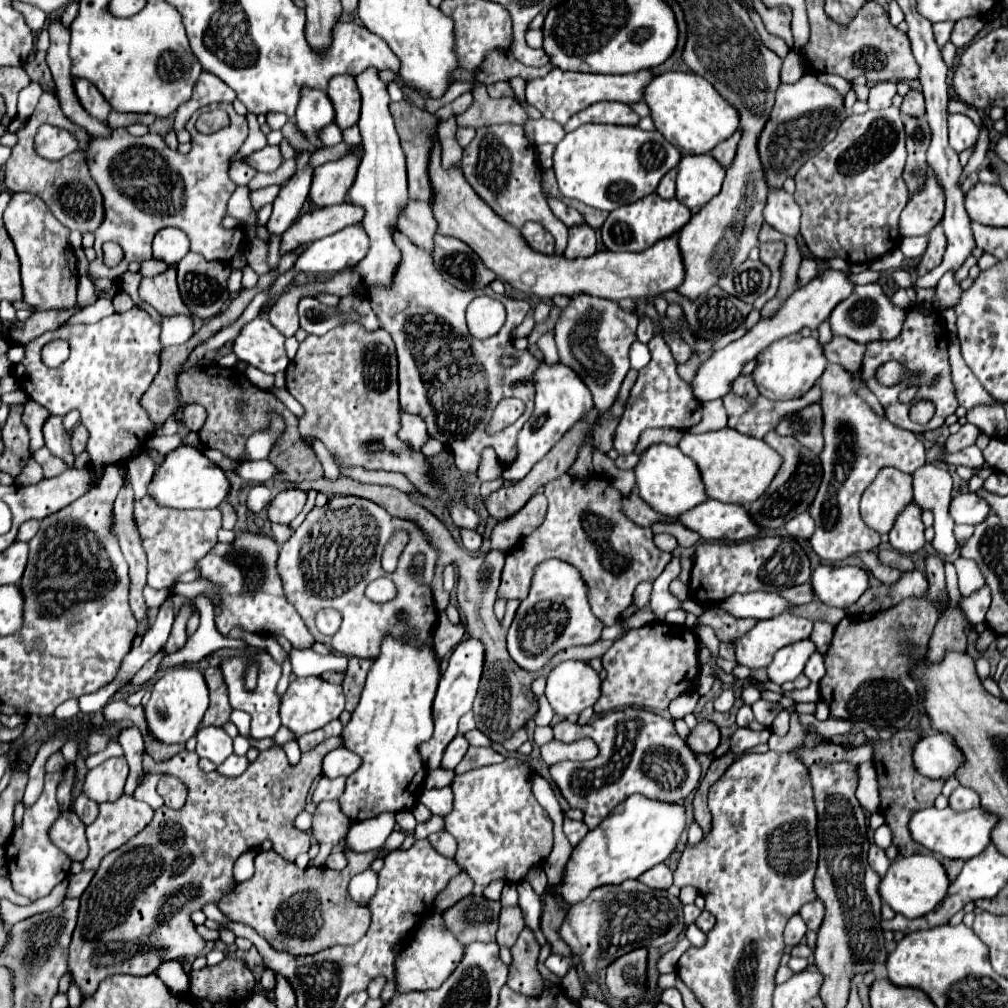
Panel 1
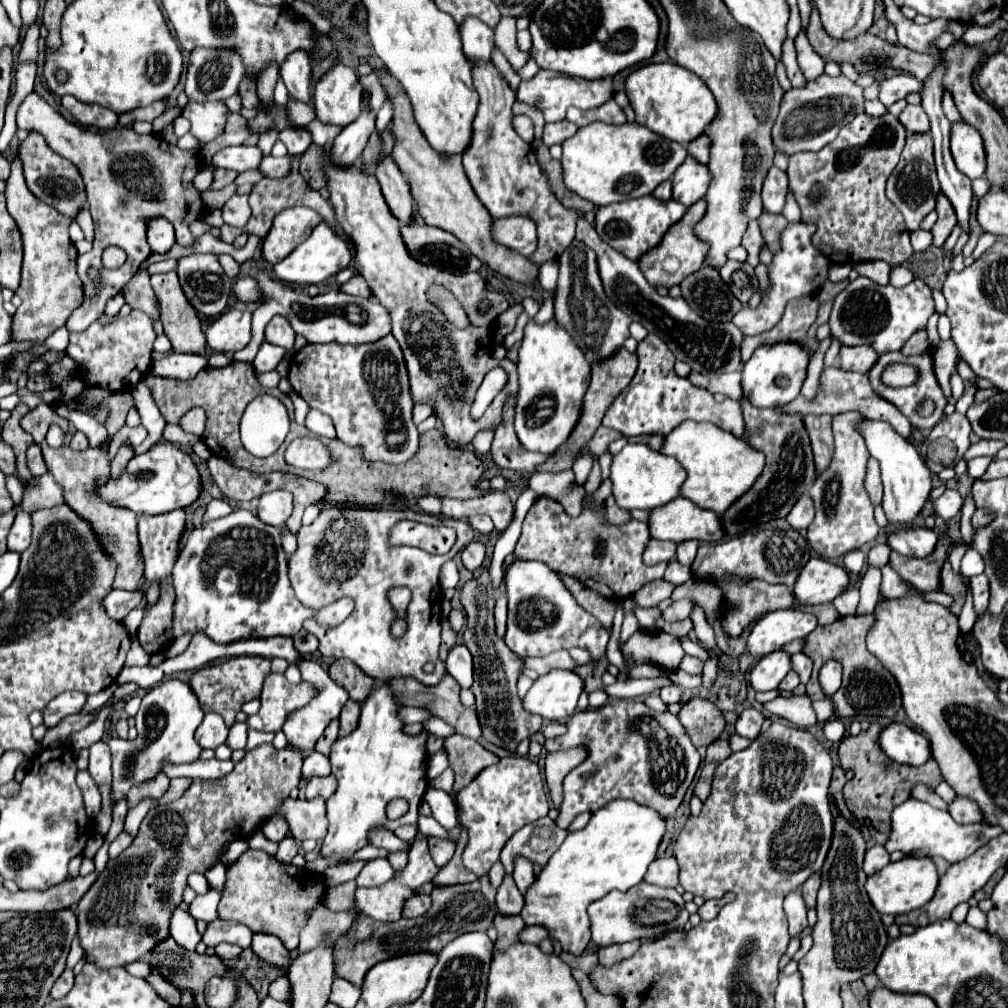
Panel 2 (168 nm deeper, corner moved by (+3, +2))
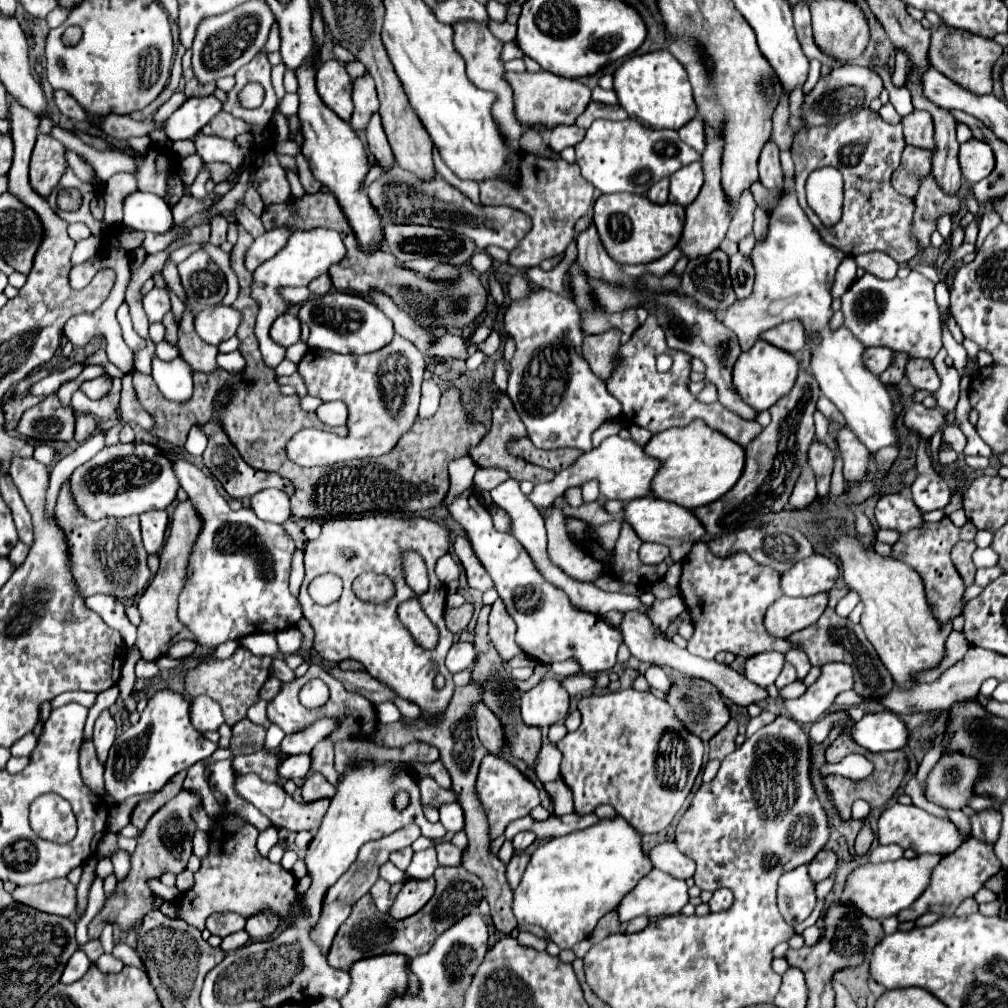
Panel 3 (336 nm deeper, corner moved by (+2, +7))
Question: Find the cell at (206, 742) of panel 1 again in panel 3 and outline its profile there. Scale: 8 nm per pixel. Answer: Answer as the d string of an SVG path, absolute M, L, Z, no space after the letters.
M197 696L191 700L191 722L199 732L217 730L225 720L219 704L209 696Z

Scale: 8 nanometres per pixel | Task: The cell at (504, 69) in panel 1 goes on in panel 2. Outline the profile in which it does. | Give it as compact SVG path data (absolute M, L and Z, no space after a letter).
M466 17L462 25L458 25L458 31L460 31L464 55L470 61L490 59L490 53L494 47L494 33L488 25L484 25L476 17Z

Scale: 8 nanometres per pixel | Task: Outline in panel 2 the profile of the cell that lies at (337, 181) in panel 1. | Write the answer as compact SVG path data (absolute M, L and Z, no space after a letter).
M368 107L362 109L360 117L346 125L332 145L332 159L336 165L354 165L362 155L376 123L376 113Z

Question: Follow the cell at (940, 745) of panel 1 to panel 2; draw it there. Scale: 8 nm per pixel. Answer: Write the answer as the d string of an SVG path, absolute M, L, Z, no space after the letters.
M890 723L878 735L878 747L896 763L922 765L930 759L928 741L904 723Z

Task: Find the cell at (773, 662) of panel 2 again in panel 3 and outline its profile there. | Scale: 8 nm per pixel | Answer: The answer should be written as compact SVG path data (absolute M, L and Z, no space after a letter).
M765 652L765 654L755 654L747 658L745 664L745 678L751 680L757 686L769 686L777 680L779 672L783 670L785 656L779 652Z

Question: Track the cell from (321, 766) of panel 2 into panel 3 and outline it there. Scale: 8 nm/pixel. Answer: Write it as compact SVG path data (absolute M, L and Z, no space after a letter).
M299 754L299 756L287 756L283 764L279 766L281 778L305 778L311 772L311 754Z

